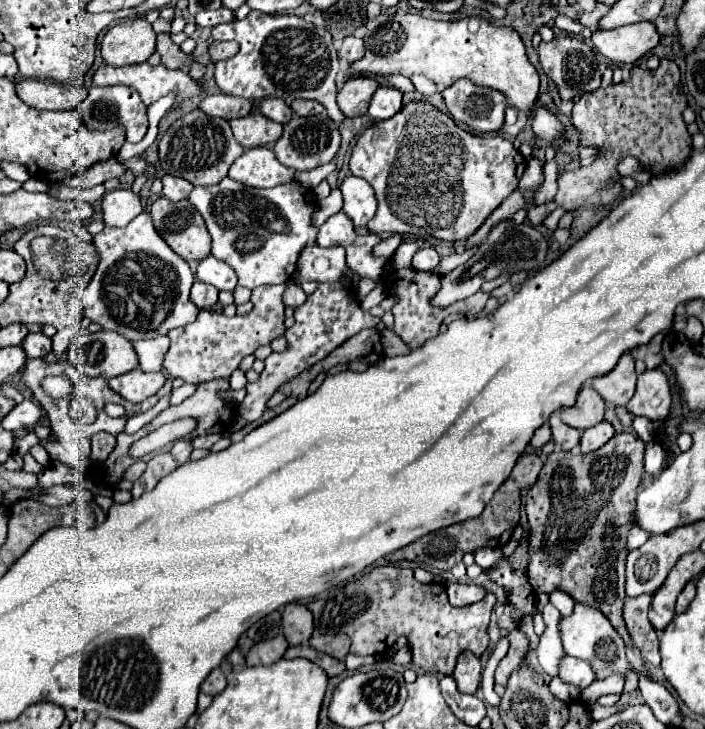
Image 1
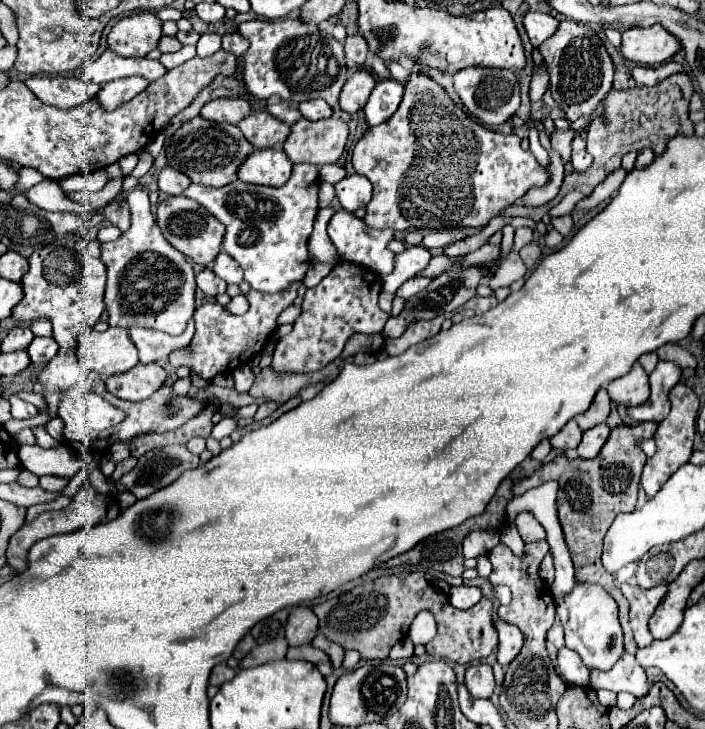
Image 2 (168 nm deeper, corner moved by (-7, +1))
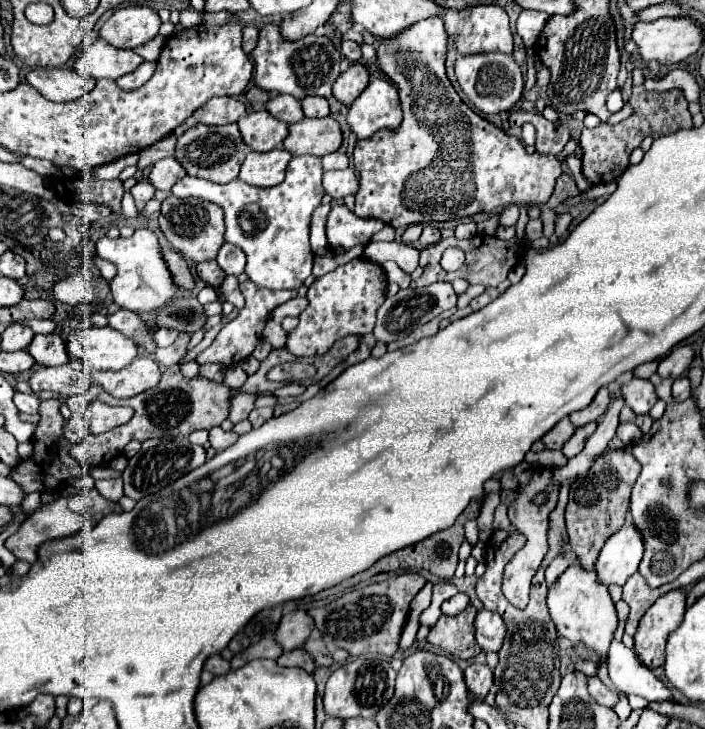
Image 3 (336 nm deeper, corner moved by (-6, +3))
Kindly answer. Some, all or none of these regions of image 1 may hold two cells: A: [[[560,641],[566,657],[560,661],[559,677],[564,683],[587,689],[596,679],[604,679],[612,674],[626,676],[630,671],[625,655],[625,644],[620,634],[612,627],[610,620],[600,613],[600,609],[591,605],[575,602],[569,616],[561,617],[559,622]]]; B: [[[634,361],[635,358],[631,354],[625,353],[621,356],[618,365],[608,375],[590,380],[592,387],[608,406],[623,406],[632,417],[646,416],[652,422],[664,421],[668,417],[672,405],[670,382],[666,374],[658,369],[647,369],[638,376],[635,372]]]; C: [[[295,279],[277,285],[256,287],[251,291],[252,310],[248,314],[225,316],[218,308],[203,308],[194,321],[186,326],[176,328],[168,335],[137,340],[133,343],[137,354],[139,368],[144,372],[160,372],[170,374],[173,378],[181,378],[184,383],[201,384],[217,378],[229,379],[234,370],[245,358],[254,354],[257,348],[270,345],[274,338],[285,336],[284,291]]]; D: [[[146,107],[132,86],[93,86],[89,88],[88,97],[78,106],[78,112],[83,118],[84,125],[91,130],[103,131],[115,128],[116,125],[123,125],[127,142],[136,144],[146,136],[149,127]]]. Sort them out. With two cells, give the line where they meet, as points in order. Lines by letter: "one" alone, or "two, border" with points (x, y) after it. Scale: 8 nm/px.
A: two, border (566, 655), (583, 659), (592, 668), (597, 678)
B: two, border (637, 375), (634, 393), (625, 406)
C: two, border (168, 335), (169, 344), (161, 362), (163, 370)
D: one

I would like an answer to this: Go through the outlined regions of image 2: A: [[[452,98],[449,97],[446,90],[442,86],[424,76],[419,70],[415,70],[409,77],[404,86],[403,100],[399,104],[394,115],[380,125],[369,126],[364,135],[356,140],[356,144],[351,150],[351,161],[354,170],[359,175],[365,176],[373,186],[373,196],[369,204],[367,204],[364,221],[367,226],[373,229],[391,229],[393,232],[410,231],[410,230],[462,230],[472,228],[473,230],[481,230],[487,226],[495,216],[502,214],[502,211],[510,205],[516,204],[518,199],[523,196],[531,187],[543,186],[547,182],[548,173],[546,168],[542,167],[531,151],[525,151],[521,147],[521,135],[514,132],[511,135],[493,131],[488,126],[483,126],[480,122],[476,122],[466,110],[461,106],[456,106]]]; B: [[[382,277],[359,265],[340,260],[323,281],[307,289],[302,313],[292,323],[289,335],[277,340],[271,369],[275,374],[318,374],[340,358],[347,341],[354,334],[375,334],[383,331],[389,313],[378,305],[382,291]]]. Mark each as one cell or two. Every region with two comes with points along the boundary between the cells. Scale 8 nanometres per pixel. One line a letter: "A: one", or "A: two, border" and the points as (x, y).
A: one
B: one

